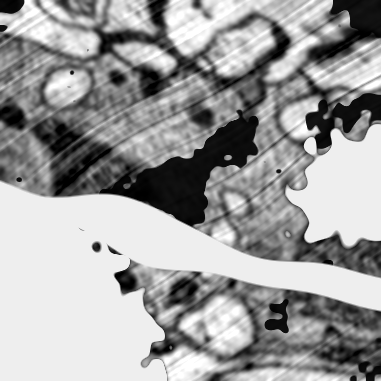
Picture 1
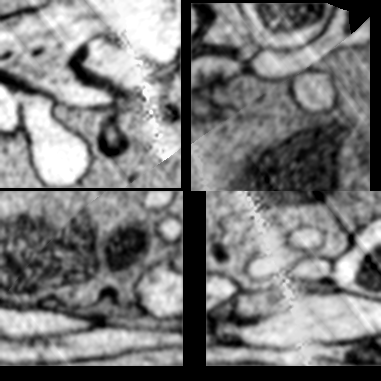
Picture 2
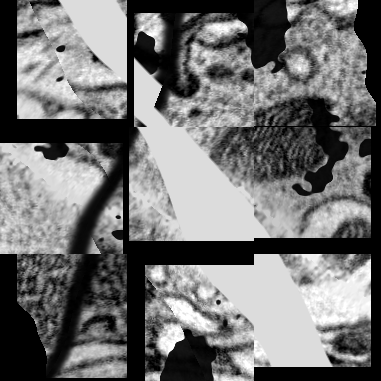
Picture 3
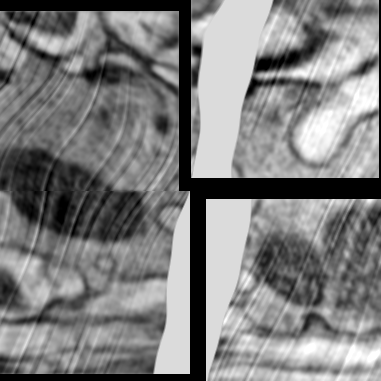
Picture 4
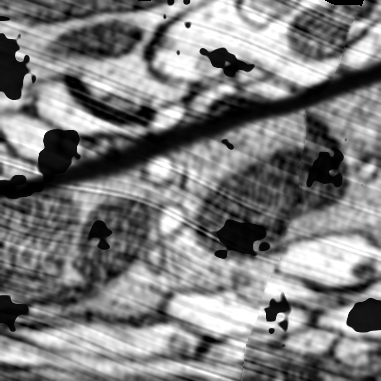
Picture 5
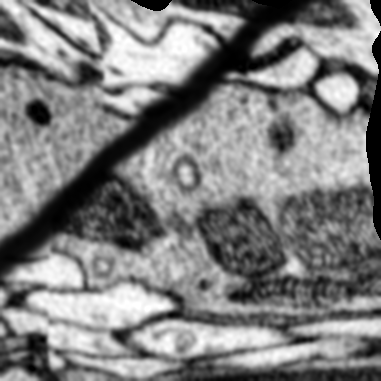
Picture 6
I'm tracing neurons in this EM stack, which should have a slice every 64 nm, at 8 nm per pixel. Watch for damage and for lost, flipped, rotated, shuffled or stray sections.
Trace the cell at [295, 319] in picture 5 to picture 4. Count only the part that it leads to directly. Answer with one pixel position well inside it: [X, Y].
[122, 335]

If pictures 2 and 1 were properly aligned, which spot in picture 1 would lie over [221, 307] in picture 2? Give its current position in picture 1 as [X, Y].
[184, 343]

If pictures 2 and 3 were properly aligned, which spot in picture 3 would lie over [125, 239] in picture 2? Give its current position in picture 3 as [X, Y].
[119, 270]

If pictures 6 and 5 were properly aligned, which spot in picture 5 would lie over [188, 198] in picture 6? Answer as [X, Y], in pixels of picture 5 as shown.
[159, 190]

